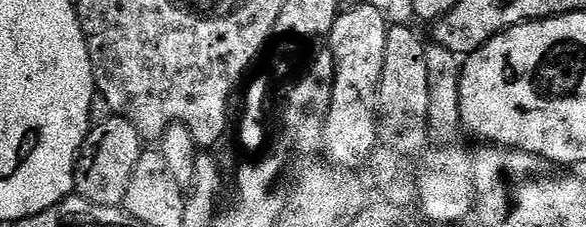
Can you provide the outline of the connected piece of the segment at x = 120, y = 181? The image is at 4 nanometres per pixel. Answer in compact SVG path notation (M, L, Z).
M111 114L106 120L94 123L77 156L73 179L76 195L95 206L121 208L127 198L127 186L131 186L131 174L135 174L135 162L139 162L142 151L141 135L130 120Z

